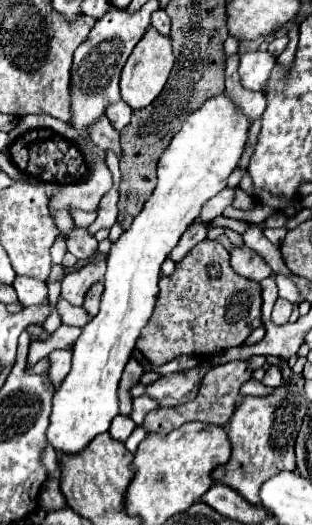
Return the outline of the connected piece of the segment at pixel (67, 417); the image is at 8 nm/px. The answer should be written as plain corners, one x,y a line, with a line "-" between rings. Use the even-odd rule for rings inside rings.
225,95
211,97
203,103
203,107
195,113
191,113
181,127
181,131
173,137
171,145
163,151
157,167
157,187
149,201
145,203
143,211
133,219
131,227
123,231
123,235
111,245
109,257
107,257
107,273
105,273
105,291
101,297
101,309
99,313
83,327
83,333
73,345
73,367
69,375
63,379
61,387
53,395
53,411
49,419
47,429
47,441
55,447
59,453
79,453
83,451
89,441
105,433
113,421
113,417
119,413
119,399
117,399
117,385
121,379
121,373
131,359
131,353
135,351
135,343
139,339
141,329
151,319
151,313
155,309
155,301
159,295
159,279
161,279
161,265
171,253
171,249
177,245
185,229
197,219
203,203
211,197
215,197
221,189
227,187
227,177
237,167
237,161
243,153
243,145
247,139
249,119
235,107
235,103

